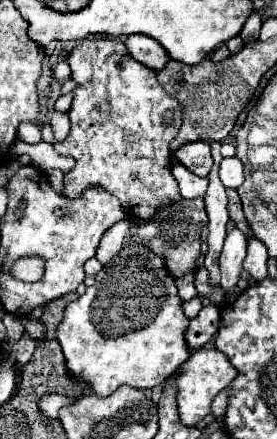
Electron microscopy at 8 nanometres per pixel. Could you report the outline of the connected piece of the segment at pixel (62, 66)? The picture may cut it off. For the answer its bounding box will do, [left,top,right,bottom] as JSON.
[50,56,71,80]

